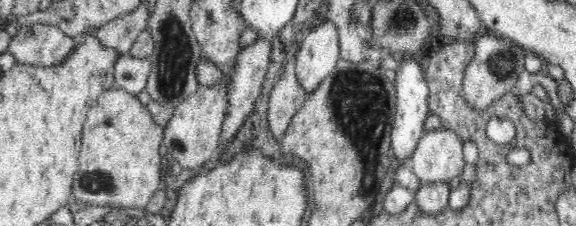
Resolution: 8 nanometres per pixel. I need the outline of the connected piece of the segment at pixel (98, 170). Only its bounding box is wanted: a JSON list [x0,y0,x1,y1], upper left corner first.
[71,86,164,209]

